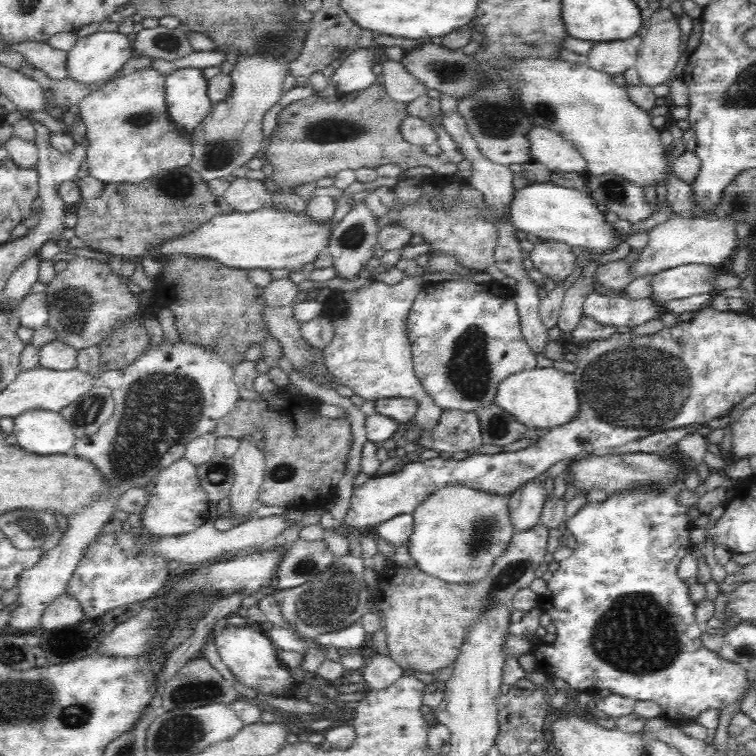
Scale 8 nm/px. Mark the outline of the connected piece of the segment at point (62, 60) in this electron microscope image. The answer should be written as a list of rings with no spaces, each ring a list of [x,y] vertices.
[[[26,41],[12,46],[30,65],[42,70],[48,78],[62,80],[67,77],[68,56],[63,50],[56,50],[48,42]]]

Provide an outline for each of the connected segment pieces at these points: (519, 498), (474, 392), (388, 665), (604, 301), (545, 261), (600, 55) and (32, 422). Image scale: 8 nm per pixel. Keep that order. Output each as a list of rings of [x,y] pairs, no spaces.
[[[536,479],[528,481],[508,498],[508,515],[514,527],[514,533],[524,532],[534,528],[539,523],[542,506],[546,502],[544,482]]]
[[[440,281],[425,284],[406,316],[407,338],[411,345],[413,369],[423,390],[442,411],[474,412],[492,405],[498,386],[518,371],[536,367],[536,356],[521,334],[521,321],[514,292],[508,297],[492,291],[490,283]]]
[[[378,652],[360,673],[370,690],[380,690],[394,684],[405,672],[390,655]]]
[[[592,292],[586,298],[583,312],[605,326],[616,329],[625,326],[632,329],[659,318],[663,310],[650,298],[631,300],[624,292],[618,298],[608,298],[598,292]]]
[[[552,241],[537,242],[530,251],[528,262],[554,279],[556,283],[564,281],[577,270],[577,257],[566,243]]]
[[[630,40],[608,41],[594,44],[588,57],[592,70],[614,76],[636,67],[638,49]]]
[[[30,410],[14,416],[13,434],[22,450],[46,456],[71,452],[77,441],[71,424],[58,412]]]

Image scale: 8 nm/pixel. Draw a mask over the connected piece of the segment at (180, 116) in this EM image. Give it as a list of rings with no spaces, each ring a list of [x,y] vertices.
[[[182,68],[165,78],[165,99],[173,124],[192,132],[213,107],[200,68]]]

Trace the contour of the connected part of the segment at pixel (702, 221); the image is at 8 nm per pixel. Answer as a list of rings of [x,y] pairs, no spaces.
[[[672,213],[672,216],[649,230],[648,242],[638,252],[638,258],[631,262],[631,280],[654,276],[661,271],[683,266],[685,264],[701,264],[716,267],[726,258],[735,254],[736,232],[734,219],[706,219],[702,216],[686,216]]]

